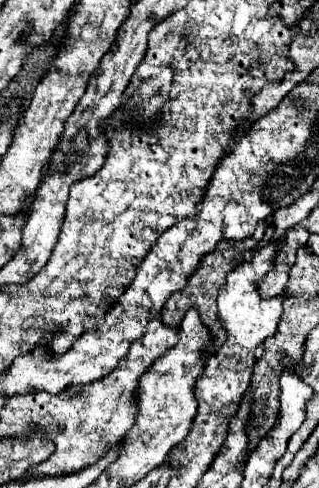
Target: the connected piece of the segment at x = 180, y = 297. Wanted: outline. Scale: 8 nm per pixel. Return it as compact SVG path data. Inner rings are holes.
M244 241L240 249L232 243L230 247L222 247L222 251L216 249L214 253L206 255L206 257L202 259L202 263L200 263L198 273L194 273L194 275L190 277L188 287L184 287L182 291L174 293L174 295L168 299L168 303L166 303L166 307L164 307L162 315L160 315L160 317L162 317L162 323L168 325L168 327L178 327L180 321L182 321L182 317L184 317L184 313L186 313L188 309L196 309L196 311L200 313L200 321L208 327L210 333L214 333L214 335L212 335L212 337L214 337L212 347L218 349L218 347L224 343L224 339L226 339L226 331L224 331L222 325L218 323L218 315L216 315L216 313L218 313L218 311L216 311L216 297L218 297L218 291L220 291L220 287L222 287L222 283L224 283L228 271L232 271L234 265L238 263L236 257L238 257L240 253L248 251L248 249L254 249L256 243L258 243L258 241ZM226 249L228 249L228 251L226 251Z

